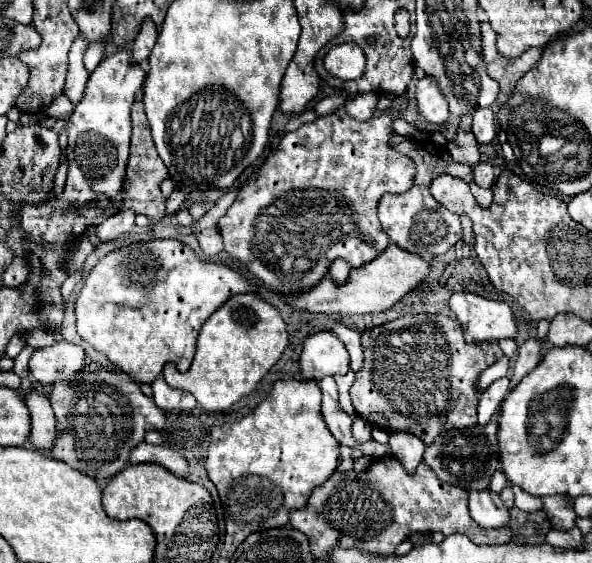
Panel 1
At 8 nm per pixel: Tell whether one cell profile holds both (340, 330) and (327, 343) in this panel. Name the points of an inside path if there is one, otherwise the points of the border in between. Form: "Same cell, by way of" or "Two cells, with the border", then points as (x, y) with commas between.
Two cells, with the border (329, 331), (331, 334), (339, 337), (339, 340), (343, 341), (350, 356), (350, 369)

